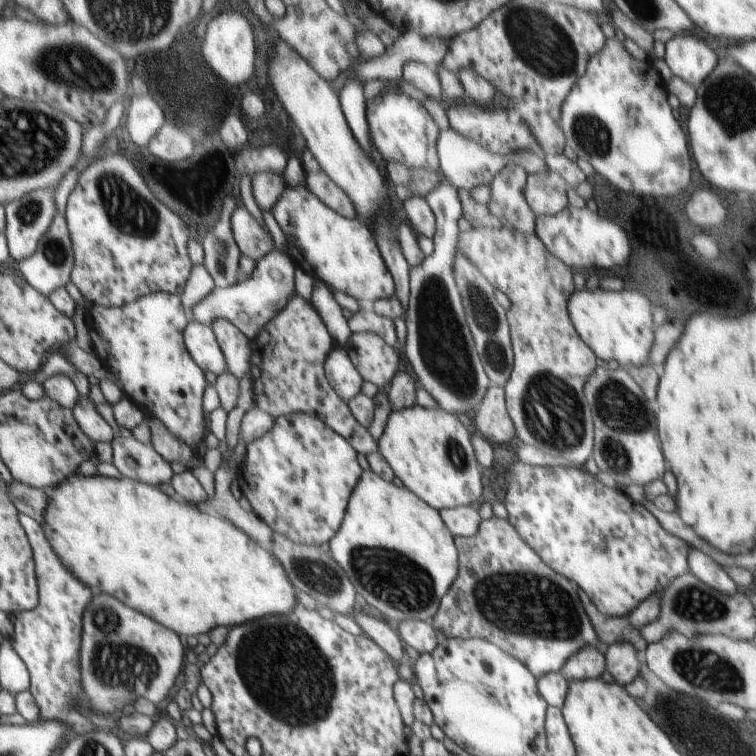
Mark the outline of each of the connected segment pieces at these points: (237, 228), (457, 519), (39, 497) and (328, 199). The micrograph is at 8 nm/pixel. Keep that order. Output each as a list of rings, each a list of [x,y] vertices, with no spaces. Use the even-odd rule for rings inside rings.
[[[235,208],[231,215],[231,231],[240,252],[246,258],[260,262],[274,248],[268,234],[246,208]]]
[[[464,505],[442,509],[439,512],[444,524],[454,536],[468,538],[478,532],[481,516],[479,515],[477,506]]]
[[[16,478],[13,479],[13,483],[9,486],[9,491],[19,511],[31,515],[36,520],[41,521],[42,524],[45,524],[45,512],[51,503],[48,500],[48,494],[31,484],[20,482]]]
[[[307,173],[304,184],[331,209],[343,217],[357,218],[357,208],[351,196],[324,173]]]

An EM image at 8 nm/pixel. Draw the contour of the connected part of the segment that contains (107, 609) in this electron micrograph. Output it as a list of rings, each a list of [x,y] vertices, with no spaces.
[[[97,592],[85,614],[82,662],[86,698],[98,712],[114,712],[140,699],[160,704],[182,670],[184,648],[173,629],[160,626],[118,598]]]

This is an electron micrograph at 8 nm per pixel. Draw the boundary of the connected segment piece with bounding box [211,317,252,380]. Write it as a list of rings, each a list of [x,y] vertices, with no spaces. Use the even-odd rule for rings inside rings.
[[[216,317],[211,326],[225,353],[228,372],[240,380],[252,368],[252,344],[249,338],[240,327],[224,317]]]

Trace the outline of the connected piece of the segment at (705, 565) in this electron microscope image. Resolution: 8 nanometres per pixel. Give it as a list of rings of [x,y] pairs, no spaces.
[[[690,546],[688,559],[690,573],[708,586],[726,594],[738,590],[738,586],[724,571],[724,567],[696,547]]]

